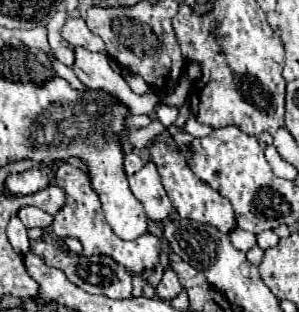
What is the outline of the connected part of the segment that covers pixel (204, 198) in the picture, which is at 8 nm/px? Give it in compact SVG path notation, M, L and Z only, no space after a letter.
M154 141L150 145L150 159L158 167L162 185L164 185L168 197L172 199L172 205L180 207L180 217L196 219L196 221L206 223L206 225L214 225L222 233L228 233L230 229L236 227L234 209L232 209L230 201L226 197L222 197L218 191L210 189L206 183L202 183L202 181L198 181L194 177L194 173L186 165L186 153L182 149L172 149L166 143L162 143L162 141Z

